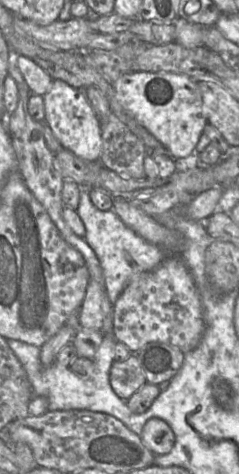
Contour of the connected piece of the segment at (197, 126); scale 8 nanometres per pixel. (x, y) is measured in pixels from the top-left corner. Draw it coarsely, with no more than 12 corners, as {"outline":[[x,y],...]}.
{"outline":[[137,71],[121,106],[178,160],[208,122],[198,82]]}

